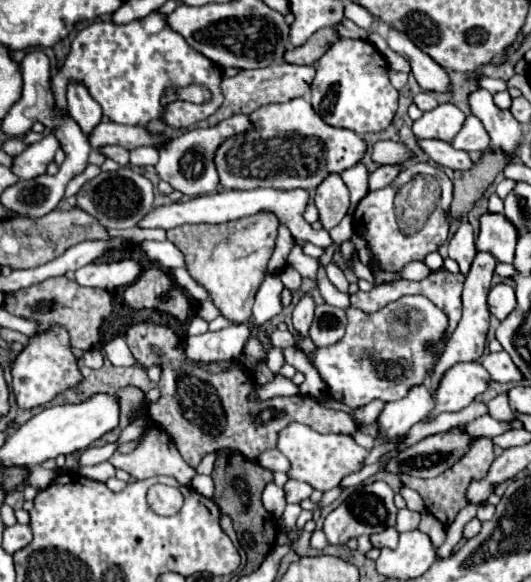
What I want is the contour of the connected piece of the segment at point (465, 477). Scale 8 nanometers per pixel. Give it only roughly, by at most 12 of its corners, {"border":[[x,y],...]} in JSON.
{"border":[[490,439],[436,479],[402,475],[428,513],[450,527],[468,505],[466,489],[484,479],[494,459]]}

